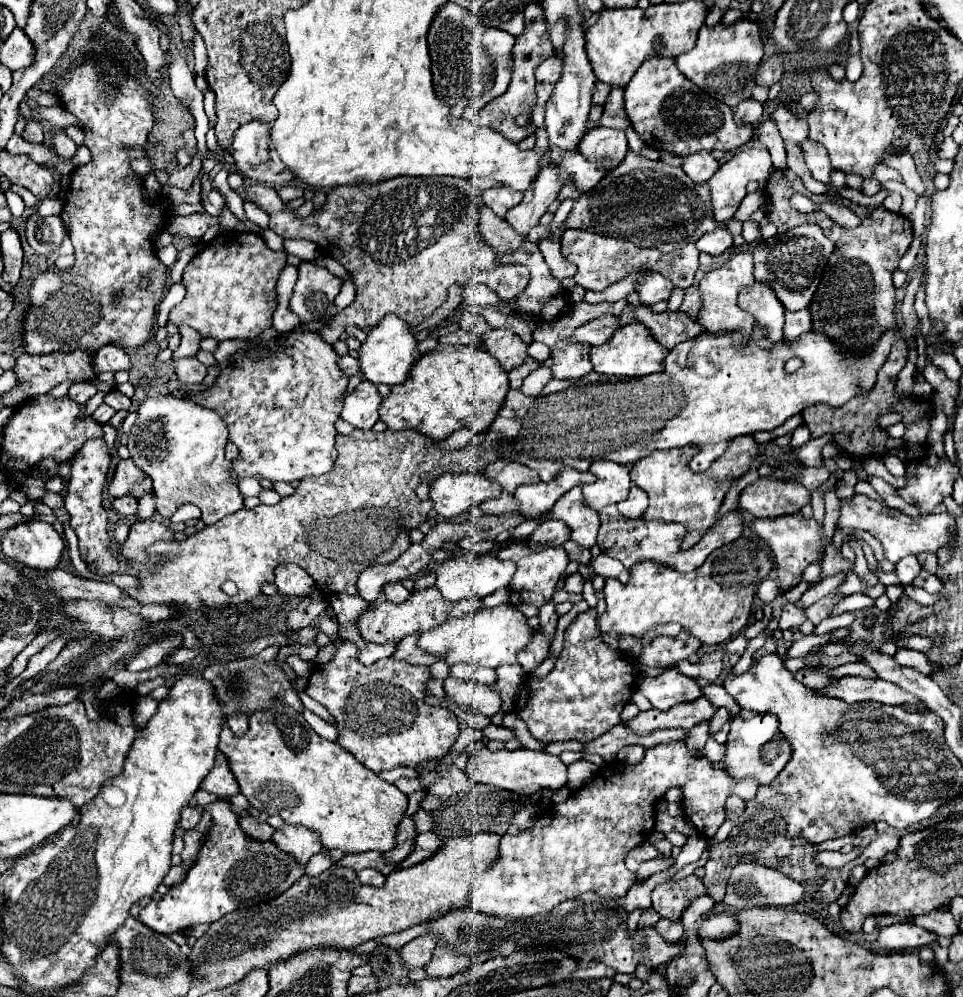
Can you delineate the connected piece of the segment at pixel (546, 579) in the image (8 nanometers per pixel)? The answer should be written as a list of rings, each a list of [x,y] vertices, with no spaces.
[[[517,540],[517,542],[509,542],[505,544],[499,552],[497,552],[499,560],[511,560],[517,564],[517,572],[509,584],[511,592],[517,592],[521,596],[523,604],[535,604],[541,606],[545,602],[549,602],[557,590],[557,582],[561,578],[561,574],[565,572],[567,564],[569,564],[569,556],[563,550],[563,546],[557,548],[545,548],[543,552],[531,552],[525,544],[525,540]]]

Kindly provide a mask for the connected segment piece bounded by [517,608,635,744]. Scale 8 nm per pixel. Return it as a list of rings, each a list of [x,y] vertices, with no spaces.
[[[589,608],[565,630],[565,646],[551,674],[547,674],[547,678],[527,678],[525,690],[529,694],[519,692],[517,714],[539,742],[591,742],[621,722],[619,714],[631,700],[633,686],[635,676],[631,664],[619,660],[619,652],[601,640],[597,632],[597,610]]]

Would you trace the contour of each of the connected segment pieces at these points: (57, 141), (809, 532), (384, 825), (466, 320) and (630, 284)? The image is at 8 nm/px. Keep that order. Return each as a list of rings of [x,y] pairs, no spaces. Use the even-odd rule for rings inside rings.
[[[61,130],[53,132],[53,144],[55,144],[55,150],[59,152],[59,156],[71,158],[75,154],[75,150],[77,150],[77,144],[65,132],[61,132]]]
[[[799,514],[791,516],[779,516],[779,518],[755,518],[749,528],[771,548],[775,558],[775,568],[779,574],[779,584],[783,590],[789,590],[801,582],[803,570],[821,558],[823,552],[823,536],[821,536],[821,524],[817,524],[813,518],[799,518]]]
[[[275,700],[275,704],[267,710],[253,712],[245,736],[235,736],[225,720],[219,750],[227,756],[229,768],[251,808],[267,814],[279,814],[291,826],[307,826],[319,834],[325,848],[339,848],[343,852],[387,852],[395,846],[395,828],[407,810],[407,796],[395,784],[389,784],[375,772],[367,770],[337,742],[321,738],[305,722],[303,714],[295,712],[281,700]]]
[[[465,310],[465,312],[463,312],[461,328],[465,328],[465,330],[473,332],[475,336],[483,336],[483,334],[487,334],[489,330],[493,330],[493,328],[487,324],[487,320],[485,320],[483,316],[473,314],[473,312],[469,312],[469,310]]]
[[[641,268],[640,271],[631,274],[631,276],[625,276],[623,280],[607,286],[603,292],[591,292],[591,290],[585,290],[585,302],[589,304],[599,304],[599,302],[617,302],[621,298],[627,298],[629,294],[637,292],[637,280],[644,274],[649,274],[651,270],[647,268]]]

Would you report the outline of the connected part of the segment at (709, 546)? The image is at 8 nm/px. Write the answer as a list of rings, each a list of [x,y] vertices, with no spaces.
[[[611,504],[607,508],[603,508],[599,512],[599,518],[601,518],[601,528],[599,528],[599,536],[597,536],[597,546],[601,548],[603,554],[611,556],[611,558],[617,558],[623,562],[623,566],[627,570],[631,570],[635,564],[639,562],[645,562],[645,560],[653,560],[653,562],[659,562],[659,564],[665,564],[681,574],[685,572],[691,572],[695,568],[699,568],[707,556],[721,548],[723,544],[729,544],[733,540],[737,540],[741,536],[741,530],[743,530],[743,520],[739,516],[737,510],[729,512],[725,518],[721,518],[715,526],[711,526],[705,536],[689,550],[679,550],[679,544],[685,536],[685,528],[681,524],[659,524],[659,522],[645,522],[641,518],[637,520],[631,520],[631,518],[625,518],[619,514],[617,506]]]

